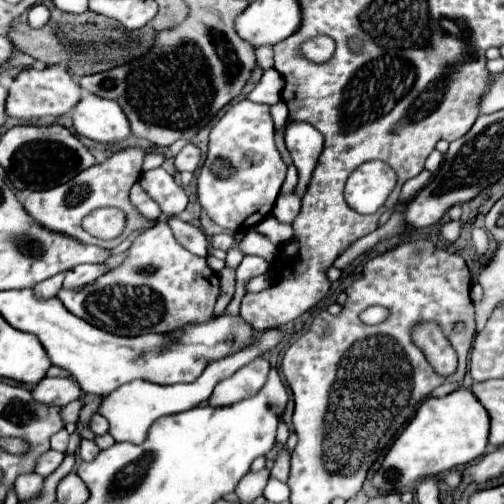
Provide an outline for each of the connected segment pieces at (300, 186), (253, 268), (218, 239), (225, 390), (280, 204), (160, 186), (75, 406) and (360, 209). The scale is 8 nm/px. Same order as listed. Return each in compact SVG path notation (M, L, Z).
M289 123L285 133L285 143L293 157L293 165L299 171L299 183L295 187L295 193L303 197L311 173L323 151L323 135L309 123Z
M243 257L241 265L236 269L236 284L235 294L225 312L238 315L240 312L240 304L245 295L245 285L251 277L255 275L263 275L269 271L269 263L263 259L263 257Z
M219 233L219 235L213 235L211 237L211 245L215 249L223 249L223 251L229 251L233 247L233 235L231 233Z
M253 359L253 363L241 367L231 379L223 379L209 397L211 407L227 407L241 399L253 397L263 385L269 375L269 361L267 359Z
M295 193L289 195L281 195L273 207L273 215L277 217L277 221L291 225L293 219L299 215L301 209L301 199Z
M157 167L157 169L151 169L151 171L145 171L139 179L141 187L159 203L161 211L167 215L167 217L173 217L173 215L179 215L187 203L189 203L189 197L187 193L183 191L183 187L179 187L173 177L163 169L163 167Z
M73 401L73 403L65 405L65 407L61 409L61 419L63 419L63 423L65 423L65 425L77 423L77 419L79 419L79 409L81 409L81 403L79 403L79 401Z
M367 161L347 179L344 198L357 213L375 213L397 183L395 171L383 161Z

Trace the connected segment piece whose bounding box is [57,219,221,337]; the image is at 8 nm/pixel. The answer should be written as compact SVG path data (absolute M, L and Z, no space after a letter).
M161 219L155 227L147 229L131 243L127 257L119 267L101 275L99 287L95 287L95 283L93 283L93 285L81 287L77 291L61 289L57 297L63 301L63 305L71 313L85 319L87 323L91 323L103 331L109 331L113 335L133 337L133 335L145 335L145 333L169 333L169 331L177 331L187 325L207 323L209 315L213 315L213 307L215 307L219 295L221 295L219 275L207 267L203 257L197 257L197 255L191 255L189 251L185 251L175 241L173 233L169 231L167 221Z

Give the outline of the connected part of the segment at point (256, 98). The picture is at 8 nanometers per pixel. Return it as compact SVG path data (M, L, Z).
M267 69L247 98L256 103L273 105L281 100L283 85L281 75L275 69Z

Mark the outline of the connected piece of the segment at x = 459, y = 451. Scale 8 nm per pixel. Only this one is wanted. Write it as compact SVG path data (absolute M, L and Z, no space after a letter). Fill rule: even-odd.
M457 389L445 397L429 397L417 409L417 417L403 429L395 445L383 459L383 465L373 477L379 493L399 493L407 485L427 475L441 475L453 467L471 463L485 453L489 435L489 413L473 395L471 389Z

